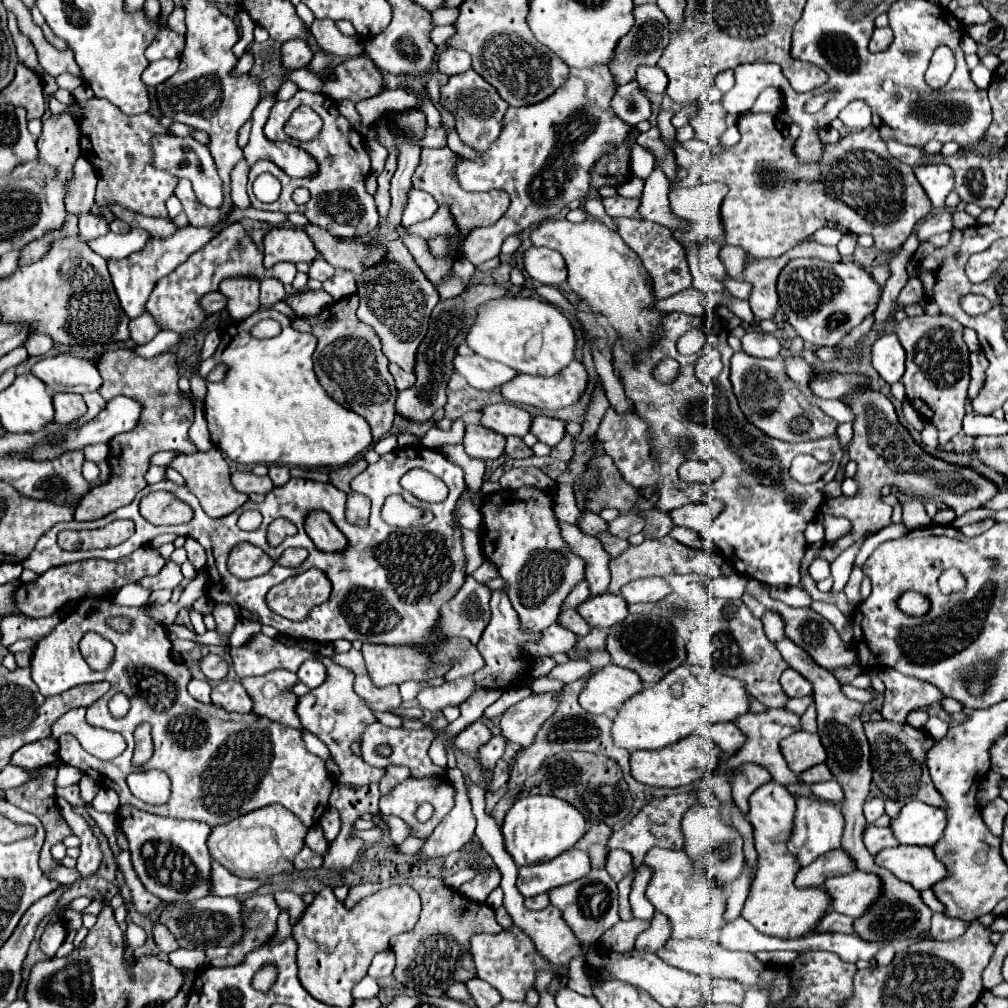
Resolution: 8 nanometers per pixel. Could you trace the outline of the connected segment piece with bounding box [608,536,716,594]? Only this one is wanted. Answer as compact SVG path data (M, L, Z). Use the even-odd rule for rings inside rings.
M664 536L660 540L644 540L640 546L628 546L620 556L610 560L610 570L612 570L612 582L608 592L618 594L620 588L632 580L644 578L644 576L666 576L666 574L702 574L706 576L710 566L716 562L716 556L706 552L706 550L694 550L688 548L670 536Z

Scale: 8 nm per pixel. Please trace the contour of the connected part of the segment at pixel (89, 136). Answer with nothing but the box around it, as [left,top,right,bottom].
[80,100,178,218]

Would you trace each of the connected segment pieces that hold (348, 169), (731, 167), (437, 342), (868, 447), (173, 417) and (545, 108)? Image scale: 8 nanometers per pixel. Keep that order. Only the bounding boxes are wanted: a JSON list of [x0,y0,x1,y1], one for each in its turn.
[[248,90,378,238],[671,114,932,264],[396,284,506,422],[818,386,996,562],[74,348,198,522],[454,64,632,266]]

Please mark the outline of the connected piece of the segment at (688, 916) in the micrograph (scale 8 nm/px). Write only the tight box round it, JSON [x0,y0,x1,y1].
[644,848,726,938]

